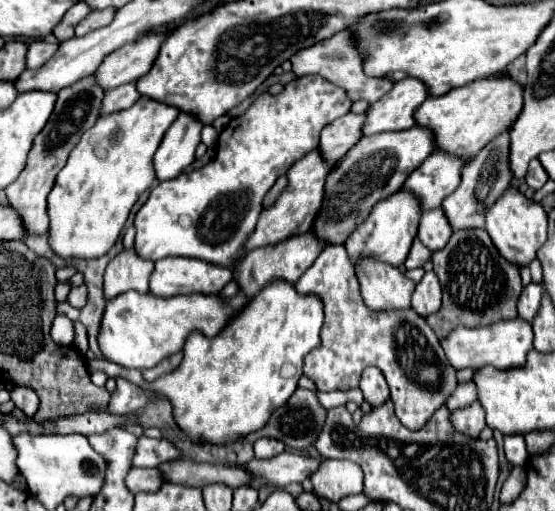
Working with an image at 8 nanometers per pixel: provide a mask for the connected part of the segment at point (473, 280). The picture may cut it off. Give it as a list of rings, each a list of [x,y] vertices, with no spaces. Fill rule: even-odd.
[[[465,229],[453,233],[447,247],[433,253],[431,261],[435,265],[433,271],[441,281],[443,305],[437,313],[427,317],[427,323],[439,339],[459,325],[485,327],[517,317],[515,305],[523,289],[519,267],[499,255],[483,229]]]

